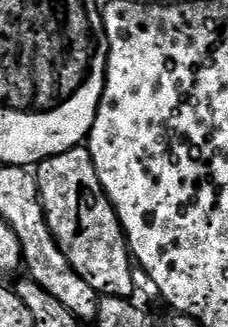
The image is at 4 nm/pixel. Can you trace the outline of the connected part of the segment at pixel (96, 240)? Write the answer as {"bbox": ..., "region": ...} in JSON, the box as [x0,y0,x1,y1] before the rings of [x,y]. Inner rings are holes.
{"bbox":[35,144,136,299],"region":[[[81,144],[52,158],[45,158],[39,163],[35,175],[49,230],[74,272],[86,280],[100,296],[131,299],[134,295],[132,293],[136,290],[136,282],[132,279],[134,259],[131,253],[125,250],[126,239],[120,217],[116,215],[116,209],[112,206],[108,193],[102,188],[102,180],[98,180],[98,172],[94,168],[94,160],[87,145]]]}

